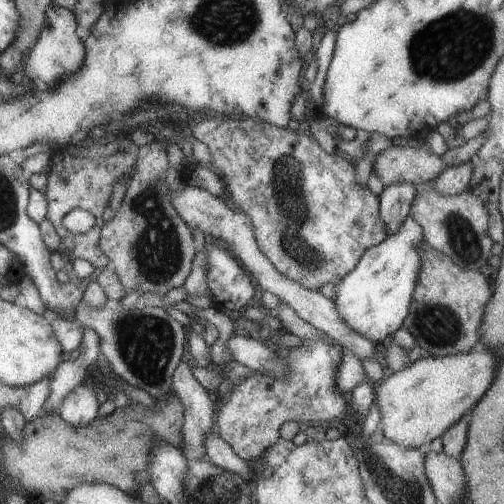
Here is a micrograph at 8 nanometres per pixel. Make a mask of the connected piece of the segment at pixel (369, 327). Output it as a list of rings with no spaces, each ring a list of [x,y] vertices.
[[[410,214],[401,224],[400,230],[396,234],[369,248],[360,257],[356,268],[346,274],[336,285],[336,298],[332,300],[338,311],[338,316],[341,316],[347,326],[354,329],[354,332],[365,336],[380,347],[381,341],[387,342],[403,326],[404,319],[410,312],[410,303],[421,265],[419,246],[422,241],[425,241],[422,227]]]

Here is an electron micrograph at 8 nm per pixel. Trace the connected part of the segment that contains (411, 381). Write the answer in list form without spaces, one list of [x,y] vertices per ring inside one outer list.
[[[476,348],[472,349],[469,353],[458,353],[457,355],[448,355],[446,357],[427,357],[423,359],[419,359],[411,364],[409,364],[406,368],[402,370],[397,370],[389,378],[386,378],[384,382],[378,388],[378,406],[379,412],[381,414],[381,419],[379,421],[378,427],[382,430],[383,436],[403,446],[404,448],[409,449],[418,449],[422,444],[430,444],[432,440],[435,438],[441,437],[446,430],[450,427],[453,427],[459,420],[466,418],[466,412],[470,410],[470,408],[474,407],[474,404],[484,396],[484,392],[486,392],[486,388],[490,386],[490,382],[494,380],[494,368],[496,368],[496,358],[488,352],[488,350],[482,350],[482,352],[474,352]]]

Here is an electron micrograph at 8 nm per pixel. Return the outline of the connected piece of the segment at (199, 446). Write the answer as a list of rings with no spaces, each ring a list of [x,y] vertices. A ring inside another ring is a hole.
[[[181,362],[174,371],[171,388],[185,406],[182,436],[184,456],[188,461],[201,461],[207,456],[206,435],[214,426],[214,408],[218,401],[192,374],[192,367]]]

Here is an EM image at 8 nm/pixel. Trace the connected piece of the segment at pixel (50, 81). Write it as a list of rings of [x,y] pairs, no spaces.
[[[50,4],[45,10],[46,24],[38,40],[29,50],[23,73],[36,82],[38,86],[54,88],[56,83],[68,73],[81,67],[85,59],[85,44],[76,34],[77,19],[67,8]]]

